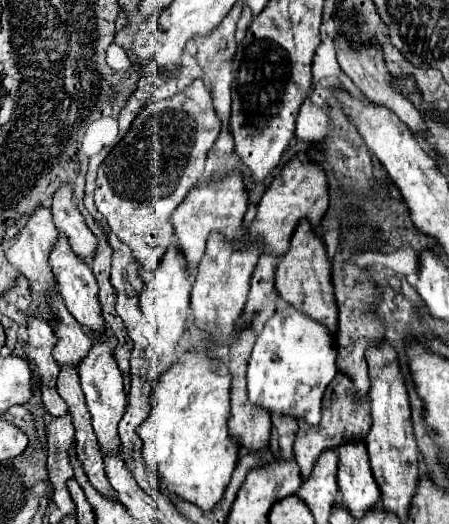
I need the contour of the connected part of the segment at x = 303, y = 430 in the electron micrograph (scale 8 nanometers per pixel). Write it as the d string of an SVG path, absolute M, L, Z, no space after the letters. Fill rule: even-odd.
M338 372L324 392L324 408L322 408L320 424L312 426L306 420L298 420L298 426L300 428L298 428L296 442L294 442L294 456L296 456L296 462L300 466L302 478L308 478L312 468L314 468L314 462L318 460L318 456L324 450L338 448L344 442L366 436L366 432L370 430L370 398L356 396L354 382L344 372Z

